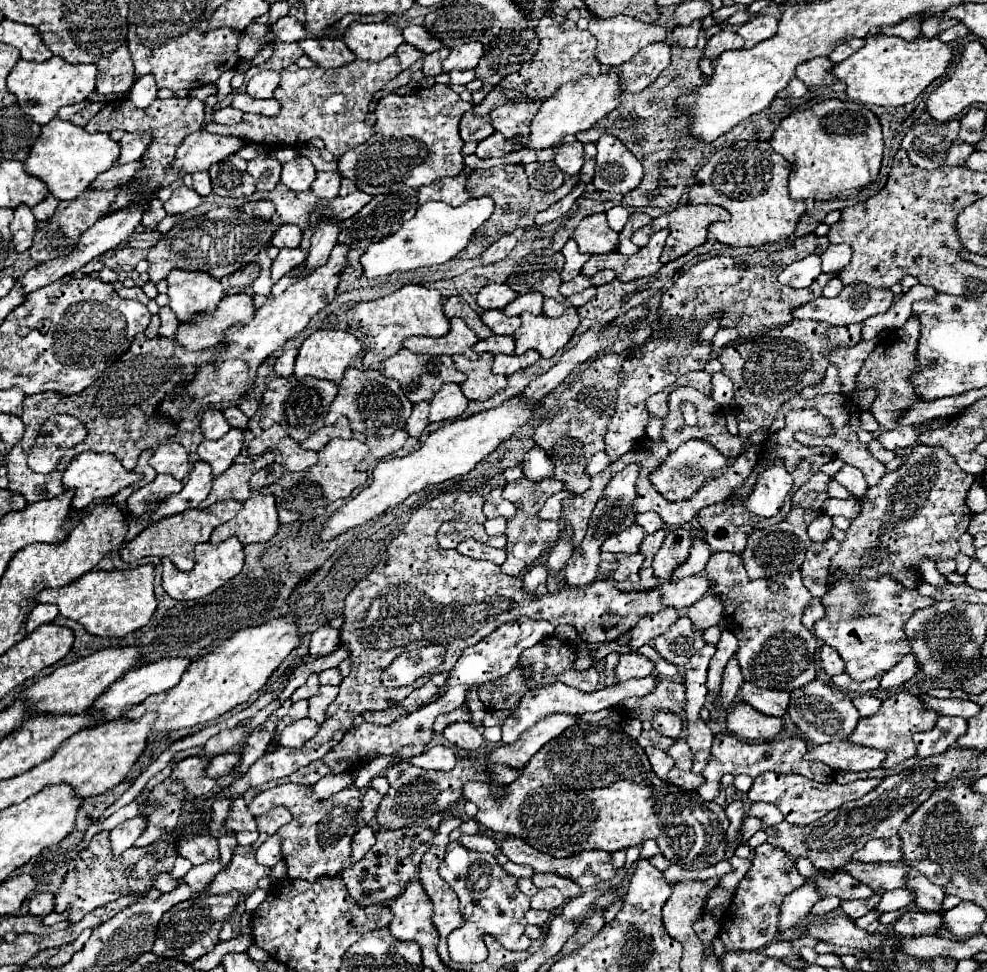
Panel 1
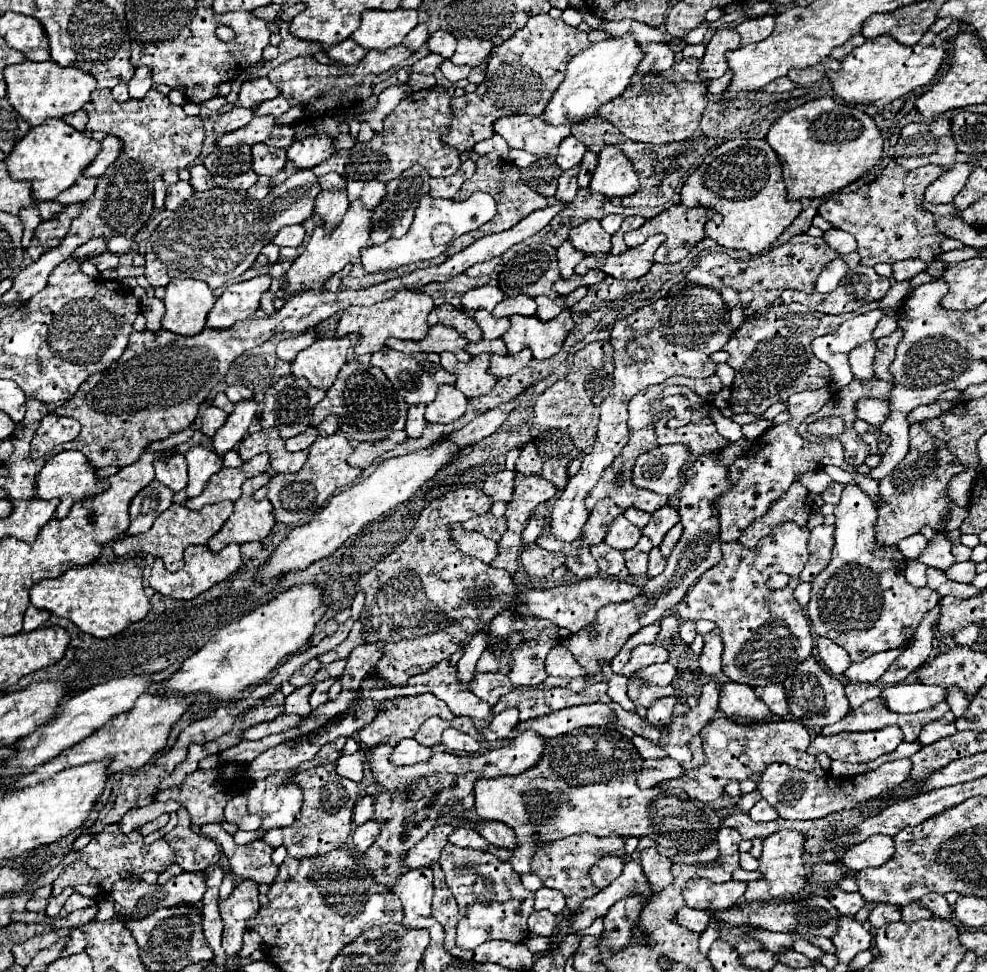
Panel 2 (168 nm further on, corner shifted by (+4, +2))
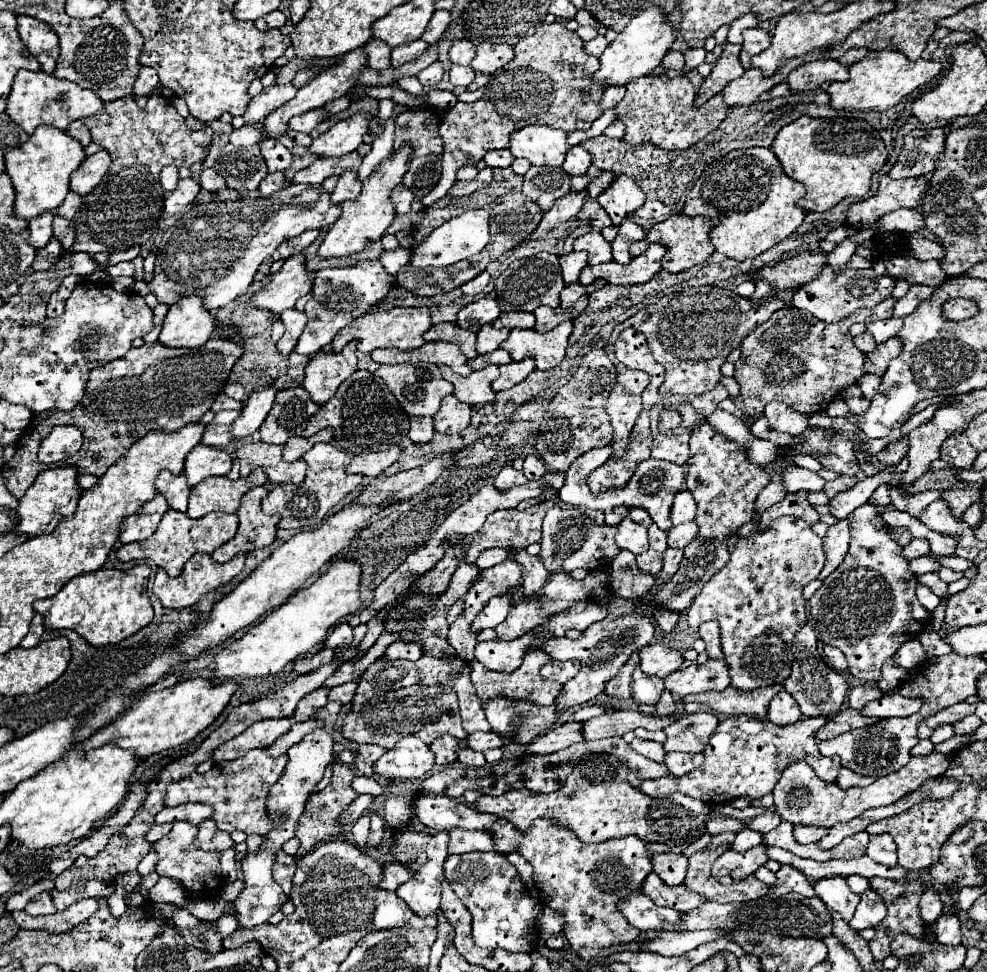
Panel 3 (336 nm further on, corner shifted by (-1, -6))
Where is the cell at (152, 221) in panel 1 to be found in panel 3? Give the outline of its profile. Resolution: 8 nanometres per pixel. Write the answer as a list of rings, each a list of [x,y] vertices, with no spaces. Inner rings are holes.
[[[164,167],[160,173],[160,181],[162,181],[164,191],[174,191],[174,187],[178,183],[178,169],[176,167]]]

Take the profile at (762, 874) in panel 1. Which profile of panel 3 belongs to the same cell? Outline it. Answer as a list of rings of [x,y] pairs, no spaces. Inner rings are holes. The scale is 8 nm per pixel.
[[[794,827],[794,839],[802,845],[820,841],[822,835],[826,835],[826,833],[828,833],[828,829],[822,829],[822,827]]]

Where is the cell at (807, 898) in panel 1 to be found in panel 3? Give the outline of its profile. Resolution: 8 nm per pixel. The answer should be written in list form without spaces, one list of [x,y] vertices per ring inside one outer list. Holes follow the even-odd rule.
[[[940,915],[934,923],[936,939],[942,945],[958,945],[960,943],[960,919],[956,915]]]

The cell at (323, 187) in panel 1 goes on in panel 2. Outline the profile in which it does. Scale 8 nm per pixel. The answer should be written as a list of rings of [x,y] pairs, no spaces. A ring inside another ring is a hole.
[[[297,171],[297,173],[293,173],[293,175],[287,177],[281,185],[273,187],[273,189],[269,191],[269,195],[265,197],[265,201],[249,199],[249,195],[247,195],[245,191],[235,193],[235,191],[225,191],[225,189],[221,189],[221,187],[215,187],[215,189],[211,189],[211,191],[203,191],[203,193],[195,193],[195,195],[189,199],[189,203],[183,203],[177,211],[169,213],[169,217],[163,219],[163,221],[157,225],[157,229],[151,233],[151,237],[147,239],[147,247],[145,247],[145,259],[147,259],[147,263],[145,263],[145,277],[147,277],[147,281],[149,281],[153,287],[167,287],[167,283],[169,283],[173,277],[177,277],[177,279],[199,279],[199,281],[205,281],[211,289],[223,287],[223,283],[229,283],[229,281],[237,279],[241,273],[245,273],[245,271],[255,263],[255,259],[257,259],[257,255],[261,253],[263,245],[267,245],[267,243],[279,233],[281,227],[285,227],[285,225],[299,225],[299,223],[303,223],[305,219],[309,219],[309,217],[313,215],[313,211],[315,211],[315,199],[317,199],[319,193],[321,193],[321,187],[319,187],[317,177],[313,175],[313,171]]]

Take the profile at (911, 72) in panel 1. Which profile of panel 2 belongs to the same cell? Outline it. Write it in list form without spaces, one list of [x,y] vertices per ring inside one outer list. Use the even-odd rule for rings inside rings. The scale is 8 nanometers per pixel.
[[[881,35],[875,39],[867,39],[861,47],[853,49],[843,61],[841,71],[827,71],[827,79],[833,83],[833,91],[847,103],[873,103],[887,105],[901,95],[931,83],[939,65],[943,61],[941,47],[925,47],[925,45],[901,45],[889,35]]]

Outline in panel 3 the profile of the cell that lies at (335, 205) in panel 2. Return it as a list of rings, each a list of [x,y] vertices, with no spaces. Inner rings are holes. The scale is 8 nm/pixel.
[[[354,173],[340,175],[340,179],[330,195],[330,201],[336,205],[344,203],[344,201],[354,201],[360,195],[360,189],[362,189],[362,181],[358,179],[358,175],[354,175]]]

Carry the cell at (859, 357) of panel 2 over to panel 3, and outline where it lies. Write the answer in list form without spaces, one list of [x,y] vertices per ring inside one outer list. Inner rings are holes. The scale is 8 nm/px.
[[[870,333],[860,335],[860,337],[854,341],[854,345],[856,345],[864,355],[868,355],[868,353],[872,353],[872,351],[876,349],[876,343],[874,343],[874,339],[872,339]]]

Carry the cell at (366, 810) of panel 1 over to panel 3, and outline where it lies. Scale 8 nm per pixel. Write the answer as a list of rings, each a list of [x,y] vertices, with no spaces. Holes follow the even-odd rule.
[[[364,813],[354,825],[352,825],[352,837],[358,847],[366,845],[368,839],[368,829],[370,829],[370,813]]]

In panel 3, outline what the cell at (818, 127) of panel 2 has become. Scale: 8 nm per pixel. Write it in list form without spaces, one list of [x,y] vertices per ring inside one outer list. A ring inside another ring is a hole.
[[[802,115],[778,131],[772,151],[784,173],[804,185],[806,195],[798,201],[798,207],[804,211],[826,211],[844,197],[864,197],[870,189],[870,177],[880,171],[888,159],[878,131],[862,119],[848,117],[814,119]]]

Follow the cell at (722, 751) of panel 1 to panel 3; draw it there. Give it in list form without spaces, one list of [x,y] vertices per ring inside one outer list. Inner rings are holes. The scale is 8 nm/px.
[[[746,715],[728,717],[722,723],[718,723],[716,731],[712,733],[706,749],[704,749],[704,765],[696,771],[690,771],[682,777],[660,777],[660,779],[648,779],[642,783],[640,791],[650,797],[660,795],[672,795],[682,793],[692,799],[700,799],[710,805],[722,805],[730,803],[736,797],[748,797],[748,799],[760,799],[768,795],[774,785],[780,779],[780,773],[796,763],[806,761],[816,775],[822,781],[836,781],[840,771],[840,759],[838,757],[822,757],[818,753],[818,741],[814,733],[826,723],[826,719],[802,719],[792,725],[780,727],[774,725],[768,719],[752,719]]]

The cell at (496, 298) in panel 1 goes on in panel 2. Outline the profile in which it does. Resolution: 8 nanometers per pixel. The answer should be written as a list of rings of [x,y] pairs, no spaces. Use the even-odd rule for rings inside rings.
[[[483,285],[483,287],[475,287],[469,289],[463,297],[461,297],[461,307],[463,311],[493,311],[495,305],[503,299],[503,293],[497,285]]]

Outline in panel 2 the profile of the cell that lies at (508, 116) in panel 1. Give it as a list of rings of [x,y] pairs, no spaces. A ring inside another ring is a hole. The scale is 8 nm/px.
[[[511,115],[511,117],[501,117],[493,125],[495,133],[499,133],[509,147],[513,149],[523,149],[527,153],[537,153],[537,155],[557,155],[559,143],[571,135],[563,125],[549,125],[543,119],[531,117],[531,115]]]

